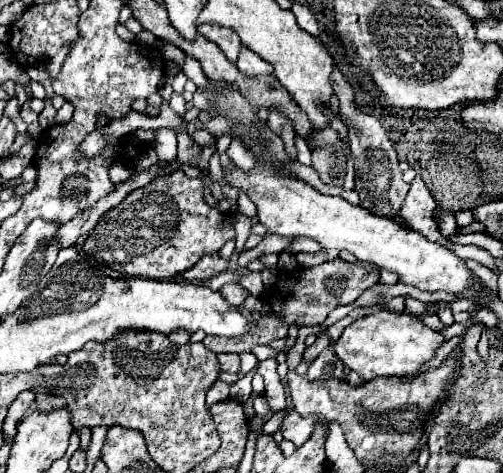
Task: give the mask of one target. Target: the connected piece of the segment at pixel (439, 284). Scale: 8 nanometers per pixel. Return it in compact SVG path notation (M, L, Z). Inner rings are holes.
M233 166L231 170L223 170L223 176L231 186L245 190L257 204L257 218L267 232L287 238L309 236L315 238L323 248L349 250L357 260L365 260L397 274L401 284L409 284L427 292L443 290L459 294L469 290L475 282L475 276L465 266L465 260L447 246L427 240L407 224L369 214L361 206L351 206L341 196L323 196L303 180L281 178L273 168L267 166L255 166L251 172L243 172L241 168Z

